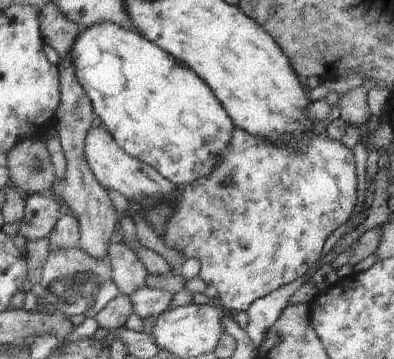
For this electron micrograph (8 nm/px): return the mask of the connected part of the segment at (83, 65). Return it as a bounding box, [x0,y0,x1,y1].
[69,23,234,186]

